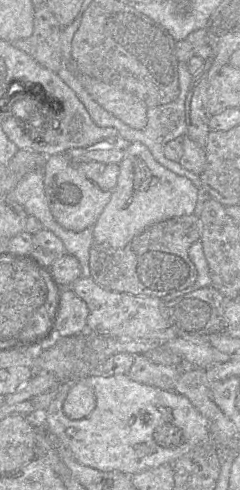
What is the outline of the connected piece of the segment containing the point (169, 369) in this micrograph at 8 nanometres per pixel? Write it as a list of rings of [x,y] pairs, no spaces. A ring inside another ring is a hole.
[[[143,354],[134,355],[135,359],[128,372],[129,377],[139,383],[174,391],[181,370],[176,366],[152,362]]]

